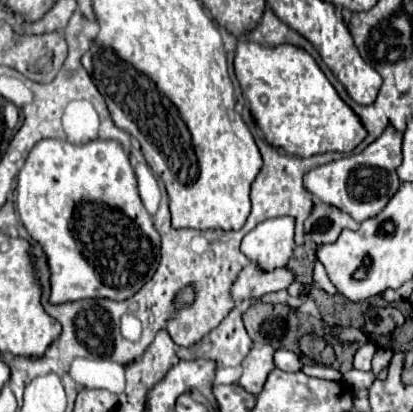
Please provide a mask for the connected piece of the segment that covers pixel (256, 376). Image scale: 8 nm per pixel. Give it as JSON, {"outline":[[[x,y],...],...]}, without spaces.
{"outline":[[[261,346],[261,348],[251,348],[249,354],[245,356],[245,360],[241,362],[241,368],[243,368],[243,374],[241,378],[237,380],[239,386],[243,386],[249,394],[259,394],[265,380],[267,380],[267,374],[275,368],[273,366],[273,348],[269,346]]]}

